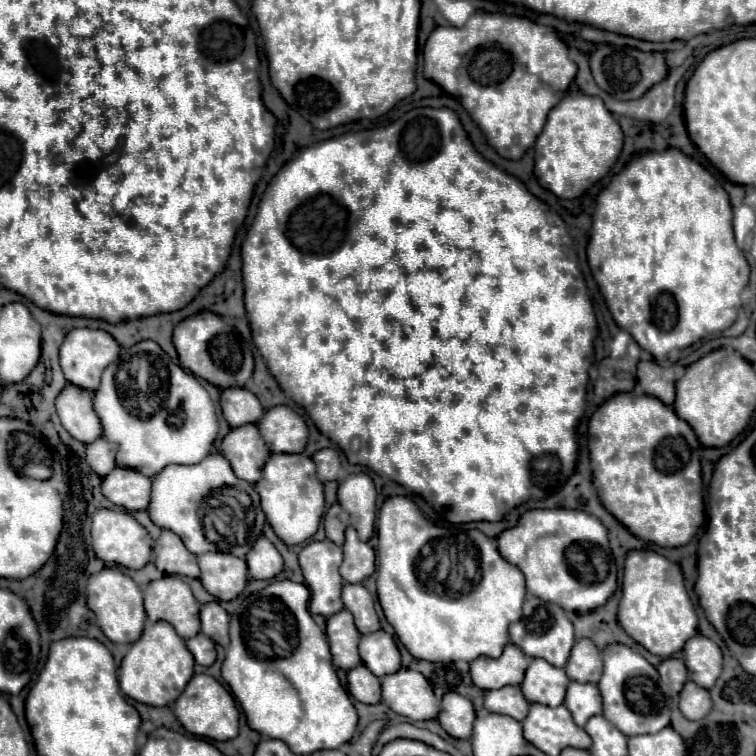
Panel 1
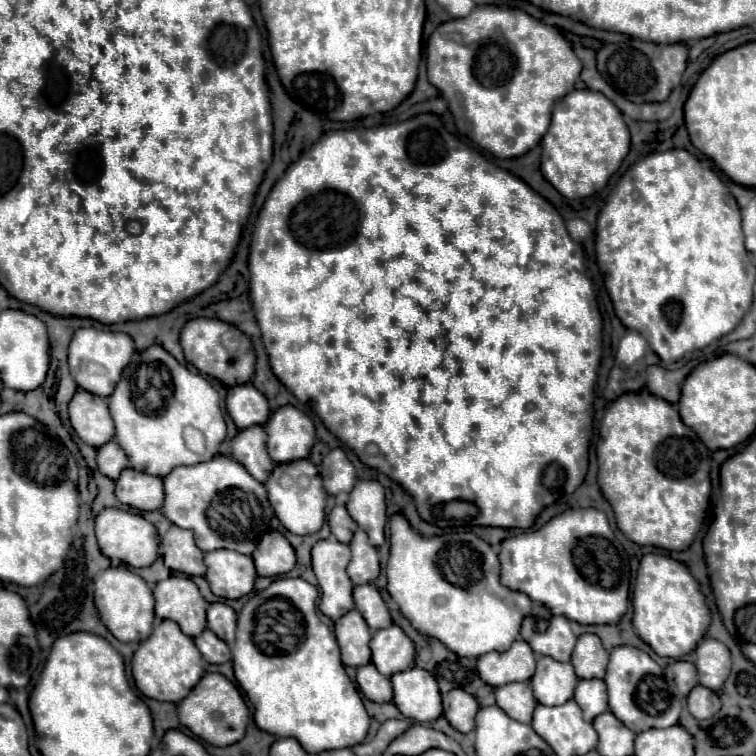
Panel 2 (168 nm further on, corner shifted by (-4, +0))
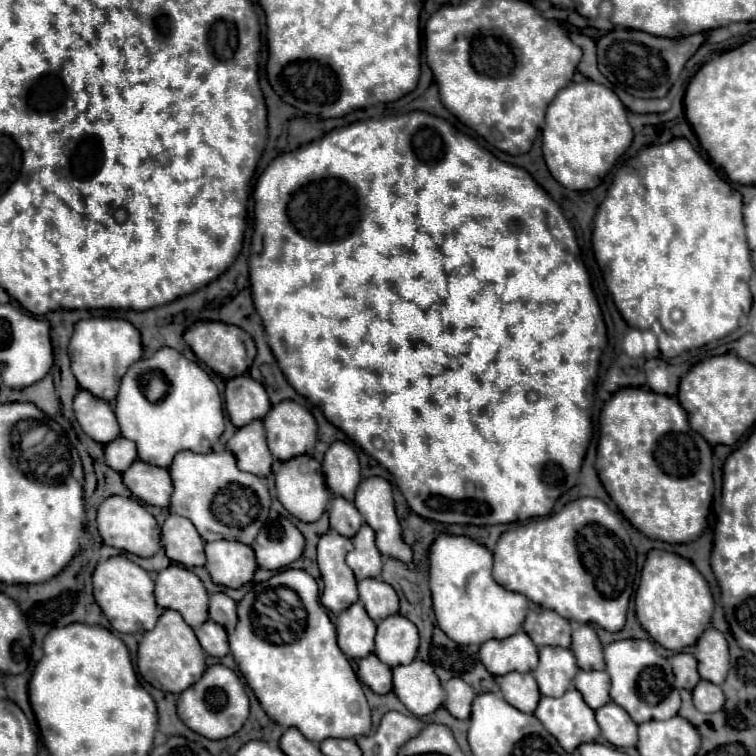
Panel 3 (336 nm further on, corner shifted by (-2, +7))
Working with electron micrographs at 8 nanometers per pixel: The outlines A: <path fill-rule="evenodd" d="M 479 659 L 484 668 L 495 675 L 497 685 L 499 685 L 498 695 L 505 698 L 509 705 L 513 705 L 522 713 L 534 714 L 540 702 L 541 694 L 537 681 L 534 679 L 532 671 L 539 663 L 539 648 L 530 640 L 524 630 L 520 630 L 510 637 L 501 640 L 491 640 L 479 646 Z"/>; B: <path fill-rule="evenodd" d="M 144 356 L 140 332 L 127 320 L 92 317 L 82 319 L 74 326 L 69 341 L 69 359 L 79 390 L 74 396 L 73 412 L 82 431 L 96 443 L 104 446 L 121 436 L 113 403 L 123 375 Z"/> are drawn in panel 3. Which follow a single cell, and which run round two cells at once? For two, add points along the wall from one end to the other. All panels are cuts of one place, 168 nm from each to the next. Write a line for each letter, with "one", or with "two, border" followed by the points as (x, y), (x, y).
A: two, border (530, 672), (507, 672), (496, 679)
B: two, border (79, 388), (85, 388), (96, 396), (112, 403)

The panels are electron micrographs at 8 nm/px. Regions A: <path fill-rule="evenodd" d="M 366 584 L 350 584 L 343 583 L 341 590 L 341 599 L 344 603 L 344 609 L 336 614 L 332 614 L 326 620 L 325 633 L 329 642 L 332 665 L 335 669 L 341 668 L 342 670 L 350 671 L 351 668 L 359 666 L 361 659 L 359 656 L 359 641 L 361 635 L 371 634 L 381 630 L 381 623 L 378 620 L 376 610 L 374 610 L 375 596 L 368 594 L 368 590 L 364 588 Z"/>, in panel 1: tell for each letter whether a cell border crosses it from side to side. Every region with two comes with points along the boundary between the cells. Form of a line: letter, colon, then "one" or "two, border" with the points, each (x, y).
A: two, border (344, 609), (352, 615), (353, 624), (361, 634)

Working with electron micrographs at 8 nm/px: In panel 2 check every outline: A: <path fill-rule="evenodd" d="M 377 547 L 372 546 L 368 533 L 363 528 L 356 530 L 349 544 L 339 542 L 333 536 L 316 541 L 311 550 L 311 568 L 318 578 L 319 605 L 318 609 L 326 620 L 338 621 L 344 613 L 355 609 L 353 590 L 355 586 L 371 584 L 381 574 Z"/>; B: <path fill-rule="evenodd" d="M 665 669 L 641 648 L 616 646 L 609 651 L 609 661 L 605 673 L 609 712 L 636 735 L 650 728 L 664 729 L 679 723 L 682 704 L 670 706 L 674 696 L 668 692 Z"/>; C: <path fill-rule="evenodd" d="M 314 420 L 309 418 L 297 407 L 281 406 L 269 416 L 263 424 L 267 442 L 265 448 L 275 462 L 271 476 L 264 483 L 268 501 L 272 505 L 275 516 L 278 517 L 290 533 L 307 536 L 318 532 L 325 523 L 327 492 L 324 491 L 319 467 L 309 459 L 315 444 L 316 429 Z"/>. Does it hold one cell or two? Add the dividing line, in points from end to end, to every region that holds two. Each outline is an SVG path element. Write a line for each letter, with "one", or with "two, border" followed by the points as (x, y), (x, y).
A: two, border (349, 544), (350, 559), (347, 563), (346, 573), (355, 585)
B: one
C: two, border (308, 459), (296, 459), (293, 462), (277, 463), (275, 465)

